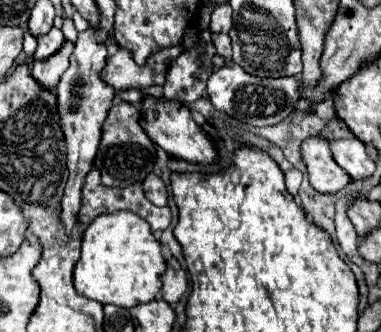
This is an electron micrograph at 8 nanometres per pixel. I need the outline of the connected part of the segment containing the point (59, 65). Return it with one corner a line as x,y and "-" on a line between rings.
65,42
63,48
53,56
53,60
33,62
31,74
41,88
55,90
61,74
67,70
67,56
71,56
71,48
73,48
73,42

